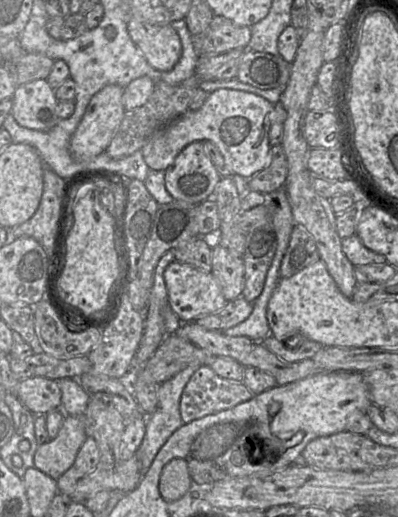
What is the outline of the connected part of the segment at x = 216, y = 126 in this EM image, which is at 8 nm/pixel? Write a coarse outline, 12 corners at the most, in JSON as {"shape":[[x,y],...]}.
{"shape":[[222,88],[141,148],[165,170],[196,141],[250,178],[271,162],[275,104]]}

